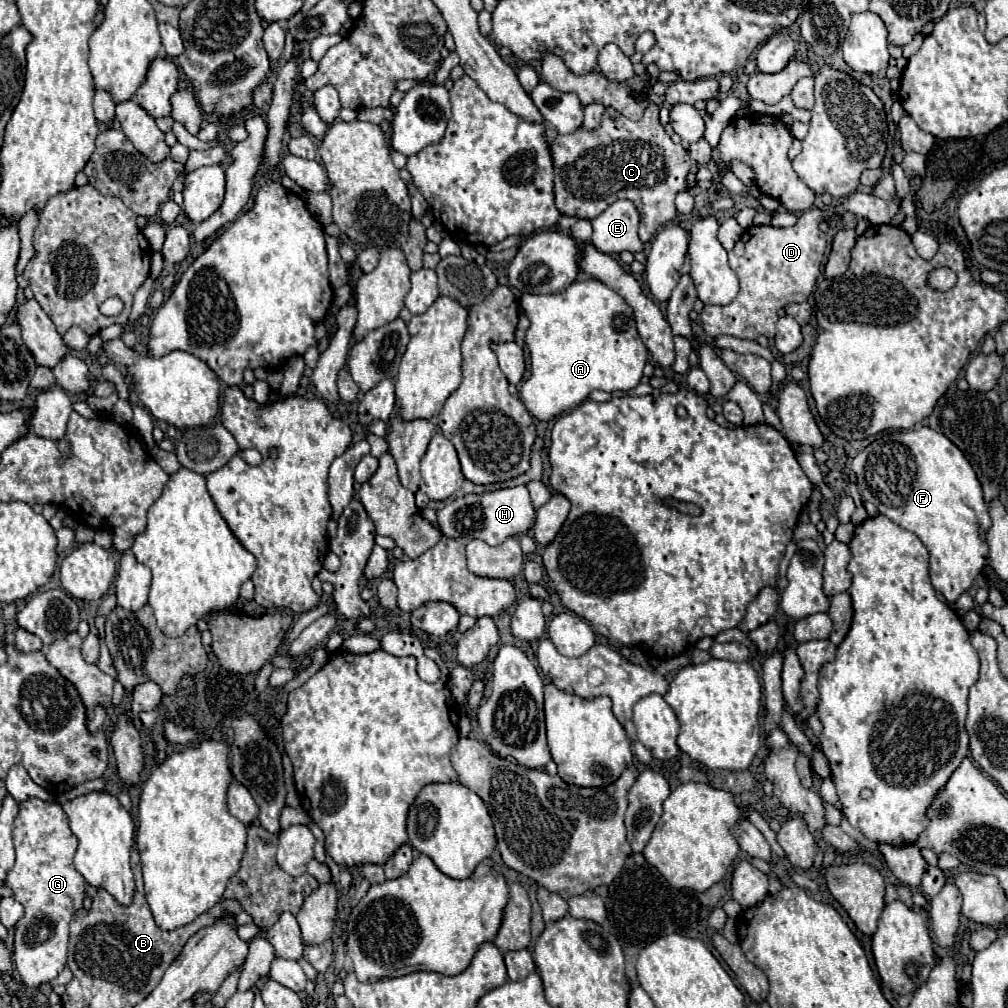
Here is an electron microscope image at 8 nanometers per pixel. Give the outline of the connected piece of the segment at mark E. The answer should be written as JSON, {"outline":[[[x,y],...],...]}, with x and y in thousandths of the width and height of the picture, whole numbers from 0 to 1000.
{"outline":[[[613,198],[613,200],[605,202],[595,214],[591,214],[587,218],[587,226],[589,226],[587,242],[589,242],[589,246],[593,246],[599,252],[615,252],[619,248],[635,250],[639,244],[633,236],[633,220],[635,220],[633,208],[625,198]]]}

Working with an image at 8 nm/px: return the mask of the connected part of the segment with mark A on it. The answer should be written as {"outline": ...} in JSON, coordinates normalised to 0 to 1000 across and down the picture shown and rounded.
{"outline":[[[591,276],[571,278],[560,290],[554,292],[518,292],[515,301],[526,317],[522,341],[526,347],[528,369],[526,377],[522,377],[516,385],[516,397],[528,413],[536,417],[548,417],[554,411],[571,405],[575,399],[583,395],[587,387],[627,387],[635,381],[637,367],[643,357],[643,345],[633,333],[629,308],[605,284]]]}

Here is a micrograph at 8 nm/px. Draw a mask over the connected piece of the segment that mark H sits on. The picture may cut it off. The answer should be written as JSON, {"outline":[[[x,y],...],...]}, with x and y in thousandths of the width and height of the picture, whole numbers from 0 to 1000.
{"outline":[[[522,482],[496,484],[480,490],[462,490],[448,492],[442,496],[440,504],[433,506],[435,524],[440,532],[446,534],[474,534],[486,542],[494,542],[504,532],[516,532],[526,526],[530,520],[530,502],[526,498],[526,490]]]}

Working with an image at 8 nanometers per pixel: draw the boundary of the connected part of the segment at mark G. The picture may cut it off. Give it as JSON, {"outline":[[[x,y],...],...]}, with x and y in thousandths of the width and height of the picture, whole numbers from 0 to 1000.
{"outline":[[[28,792],[20,796],[20,808],[14,813],[14,839],[16,839],[16,857],[8,865],[8,875],[14,883],[14,891],[24,899],[24,911],[16,917],[14,929],[14,960],[26,980],[38,980],[54,972],[65,956],[65,938],[67,938],[67,915],[73,905],[81,901],[83,889],[83,871],[73,861],[71,849],[75,845],[75,829],[69,825],[67,813],[56,796],[46,796],[40,792]]]}

